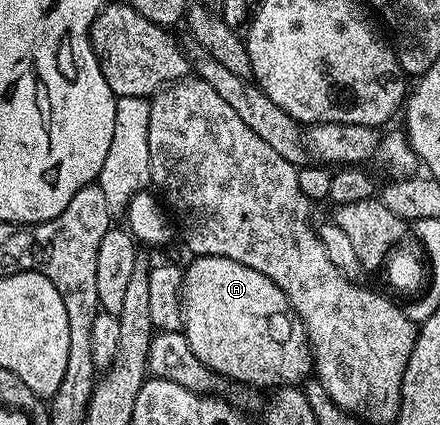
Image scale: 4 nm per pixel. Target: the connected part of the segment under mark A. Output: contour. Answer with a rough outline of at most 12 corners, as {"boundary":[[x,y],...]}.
{"boundary":[[194,256],[192,354],[243,386],[301,385],[314,353],[272,278]]}

